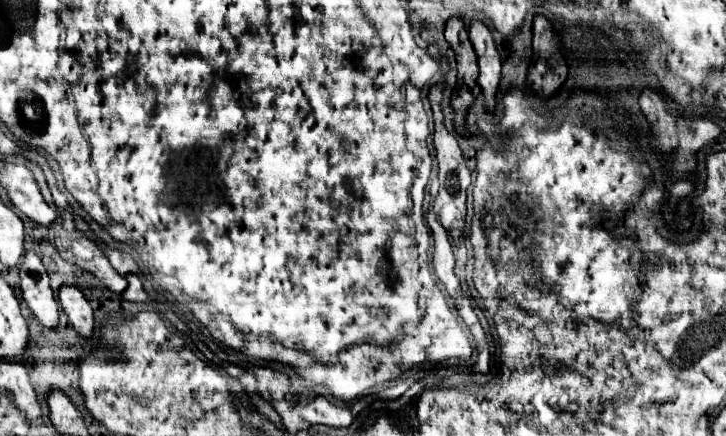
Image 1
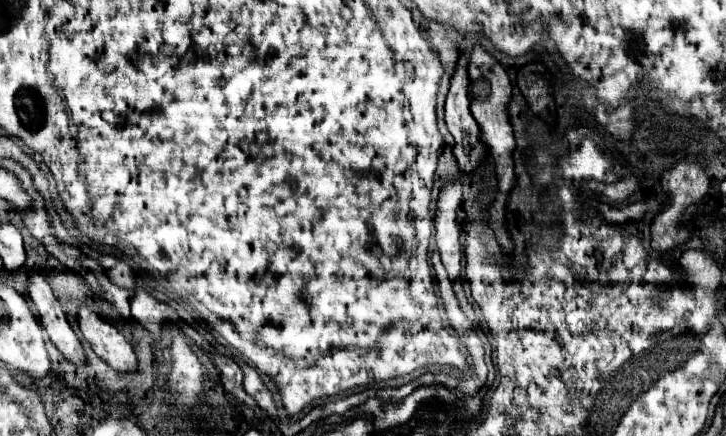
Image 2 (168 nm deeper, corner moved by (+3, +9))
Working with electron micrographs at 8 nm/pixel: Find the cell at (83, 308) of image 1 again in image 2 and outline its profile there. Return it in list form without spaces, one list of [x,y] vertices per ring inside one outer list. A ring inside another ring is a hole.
[[[85,304],[79,308],[79,328],[83,338],[91,344],[93,352],[103,358],[117,372],[131,372],[137,368],[137,358],[131,344],[123,334],[107,324],[101,316],[91,312]]]

